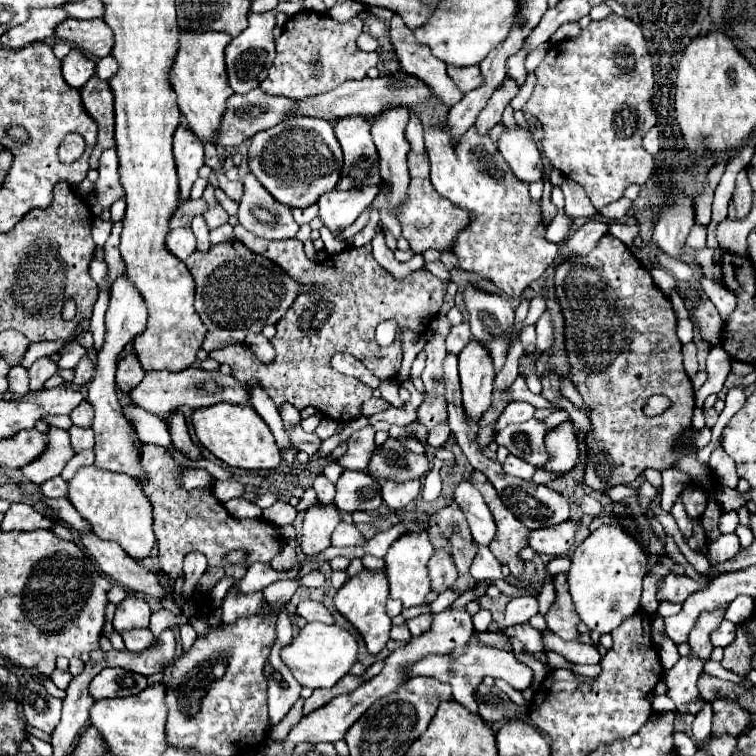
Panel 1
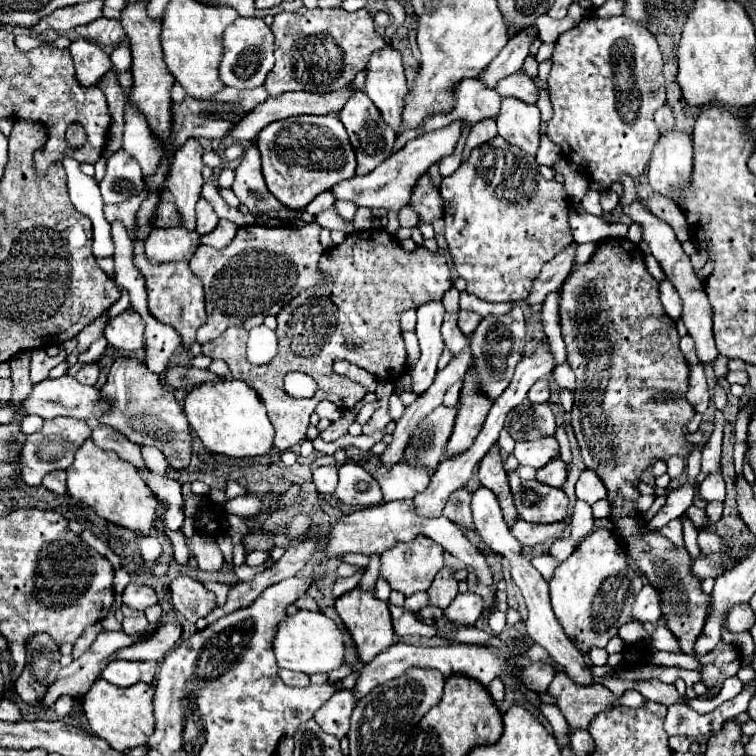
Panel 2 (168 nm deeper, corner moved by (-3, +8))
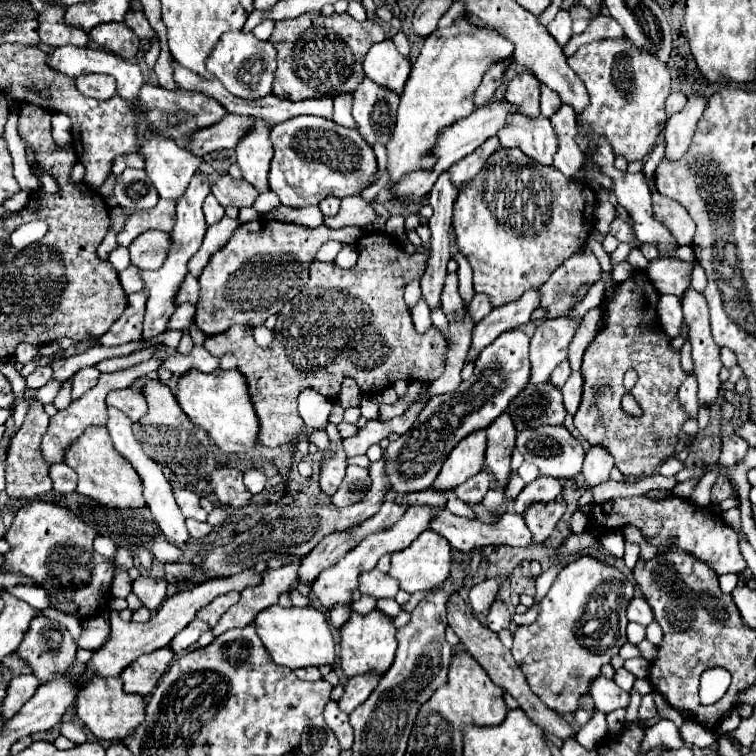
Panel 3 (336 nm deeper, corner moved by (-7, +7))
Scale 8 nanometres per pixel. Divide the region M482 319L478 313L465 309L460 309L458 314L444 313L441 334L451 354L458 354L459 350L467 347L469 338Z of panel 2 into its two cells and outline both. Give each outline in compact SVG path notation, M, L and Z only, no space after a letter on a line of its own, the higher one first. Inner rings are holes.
M460 309L458 313L458 328L464 335L471 337L482 319L481 315L474 311Z
M454 312L444 313L441 334L444 344L450 348L451 354L458 354L459 350L469 344L470 337L464 335L458 328L458 314Z

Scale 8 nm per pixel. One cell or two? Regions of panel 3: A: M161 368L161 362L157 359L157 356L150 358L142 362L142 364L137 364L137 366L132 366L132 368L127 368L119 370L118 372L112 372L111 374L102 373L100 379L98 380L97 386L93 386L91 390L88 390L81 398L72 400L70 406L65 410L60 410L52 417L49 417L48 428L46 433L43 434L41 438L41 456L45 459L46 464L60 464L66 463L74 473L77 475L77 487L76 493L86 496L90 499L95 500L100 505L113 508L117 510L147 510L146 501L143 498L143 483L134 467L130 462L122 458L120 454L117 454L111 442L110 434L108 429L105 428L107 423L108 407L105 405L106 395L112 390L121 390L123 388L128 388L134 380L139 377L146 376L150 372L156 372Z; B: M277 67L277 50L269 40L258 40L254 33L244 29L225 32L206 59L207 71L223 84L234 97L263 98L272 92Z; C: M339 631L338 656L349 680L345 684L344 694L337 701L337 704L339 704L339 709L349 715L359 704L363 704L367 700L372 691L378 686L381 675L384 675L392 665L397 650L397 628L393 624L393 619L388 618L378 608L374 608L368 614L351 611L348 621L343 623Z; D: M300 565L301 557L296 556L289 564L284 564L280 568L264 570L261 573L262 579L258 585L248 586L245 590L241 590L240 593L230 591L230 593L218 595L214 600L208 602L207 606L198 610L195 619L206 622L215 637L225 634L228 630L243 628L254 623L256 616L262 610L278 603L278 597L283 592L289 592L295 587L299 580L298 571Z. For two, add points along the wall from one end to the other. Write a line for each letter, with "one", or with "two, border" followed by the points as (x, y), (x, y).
A: two, border (104, 427), (90, 426), (67, 448), (64, 462)
B: one
C: two, border (380, 675), (369, 671), (353, 675), (349, 678)
D: two, border (240, 593), (238, 599), (217, 620), (213, 628)

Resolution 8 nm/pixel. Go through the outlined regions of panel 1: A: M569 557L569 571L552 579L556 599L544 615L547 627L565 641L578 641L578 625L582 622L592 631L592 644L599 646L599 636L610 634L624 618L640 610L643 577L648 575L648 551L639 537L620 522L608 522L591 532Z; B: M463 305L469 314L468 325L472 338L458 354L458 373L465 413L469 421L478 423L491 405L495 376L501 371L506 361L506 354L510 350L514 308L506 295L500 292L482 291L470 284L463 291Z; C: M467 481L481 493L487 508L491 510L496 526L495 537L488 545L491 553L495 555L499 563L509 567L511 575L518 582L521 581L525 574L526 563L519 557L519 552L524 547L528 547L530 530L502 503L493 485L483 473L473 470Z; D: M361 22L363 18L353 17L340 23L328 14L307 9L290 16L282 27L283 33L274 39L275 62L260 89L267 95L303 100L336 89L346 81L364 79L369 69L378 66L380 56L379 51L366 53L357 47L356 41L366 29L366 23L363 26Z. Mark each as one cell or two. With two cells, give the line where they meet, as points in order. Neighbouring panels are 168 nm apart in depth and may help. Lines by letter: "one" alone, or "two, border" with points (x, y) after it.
A: two, border (563, 574), (566, 576), (568, 593), (580, 621)
B: two, border (471, 338), (476, 338), (488, 351), (496, 373)
C: one
D: one

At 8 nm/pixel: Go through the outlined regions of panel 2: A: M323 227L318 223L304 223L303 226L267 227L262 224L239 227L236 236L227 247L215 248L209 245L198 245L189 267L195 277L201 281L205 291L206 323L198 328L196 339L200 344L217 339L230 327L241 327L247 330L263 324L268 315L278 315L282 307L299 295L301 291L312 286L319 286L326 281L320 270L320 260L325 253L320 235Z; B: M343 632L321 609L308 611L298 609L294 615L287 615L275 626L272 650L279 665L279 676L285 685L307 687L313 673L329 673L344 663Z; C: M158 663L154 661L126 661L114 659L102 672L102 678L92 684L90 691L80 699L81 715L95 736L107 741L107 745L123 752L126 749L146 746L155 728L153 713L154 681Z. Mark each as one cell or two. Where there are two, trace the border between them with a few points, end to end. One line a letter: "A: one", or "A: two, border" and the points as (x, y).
A: one
B: two, border (279, 668), (305, 672), (309, 676)
C: two, border (102, 678), (105, 678), (111, 684), (123, 687), (136, 683), (153, 684)

